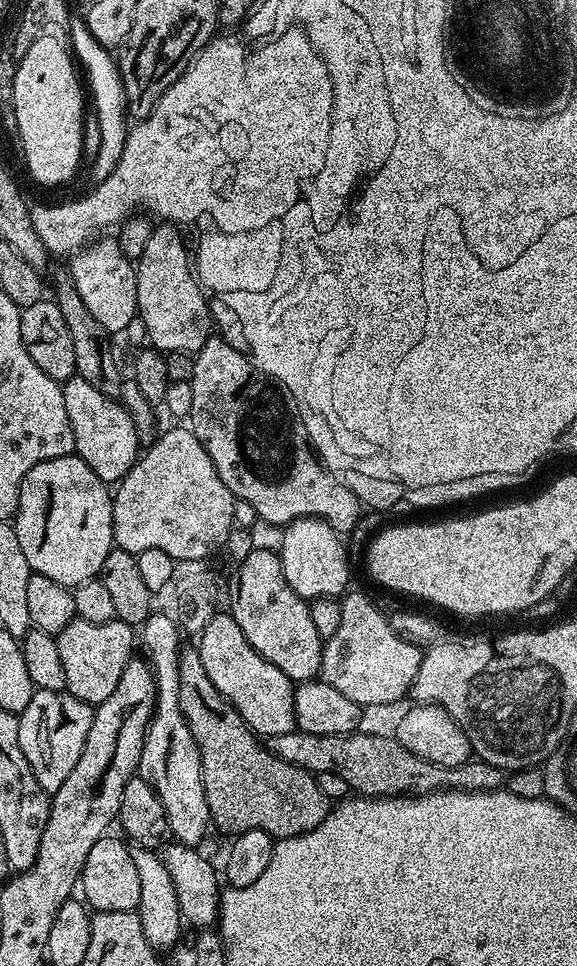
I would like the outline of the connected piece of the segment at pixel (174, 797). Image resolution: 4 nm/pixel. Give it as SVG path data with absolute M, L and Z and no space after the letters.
M159 612L149 615L140 631L138 644L144 647L142 656L152 669L152 680L156 683L156 708L146 730L138 775L158 794L162 810L166 810L171 839L177 844L200 846L210 829L212 815L206 806L200 751L194 742L194 734L190 734L188 723L184 721L180 705L181 633L171 615Z

